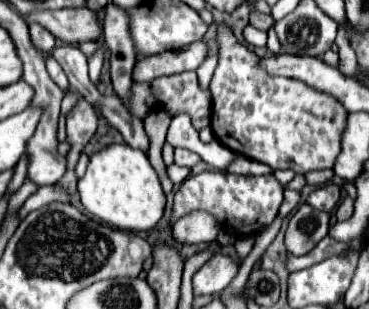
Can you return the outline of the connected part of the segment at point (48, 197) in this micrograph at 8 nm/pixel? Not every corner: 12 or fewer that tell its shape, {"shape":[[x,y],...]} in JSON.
{"shape":[[43,186],[25,200],[17,216],[51,202],[69,204],[71,194],[63,186]]}

